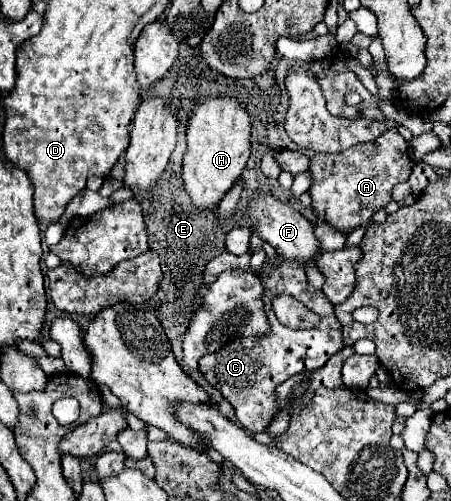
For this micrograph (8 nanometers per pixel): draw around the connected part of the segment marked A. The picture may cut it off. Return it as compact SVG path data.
M386 130L376 142L354 146L340 154L318 154L314 150L304 150L304 154L312 162L314 184L310 196L314 216L342 234L368 226L378 206L392 202L394 186L406 182L414 166L408 156L408 142L398 130Z

